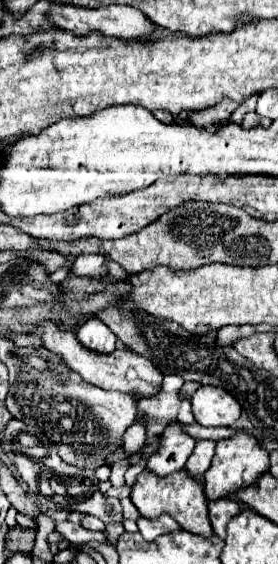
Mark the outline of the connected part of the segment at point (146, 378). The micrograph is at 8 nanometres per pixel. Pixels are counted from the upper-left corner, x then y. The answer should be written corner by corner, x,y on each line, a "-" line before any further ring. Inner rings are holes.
43,321
43,323
35,325
29,335
39,337
47,351
51,351
53,355
59,355
59,361
63,361
63,365
67,365
71,371
79,373
91,385
97,385
107,391
121,391
121,393
137,391
141,397
151,397
161,389
163,375
153,367
153,363
149,359
143,359
141,355
137,355
133,351
117,349
111,355
95,355
95,351
87,351
87,347
83,347
77,341
75,329
61,329
55,321

